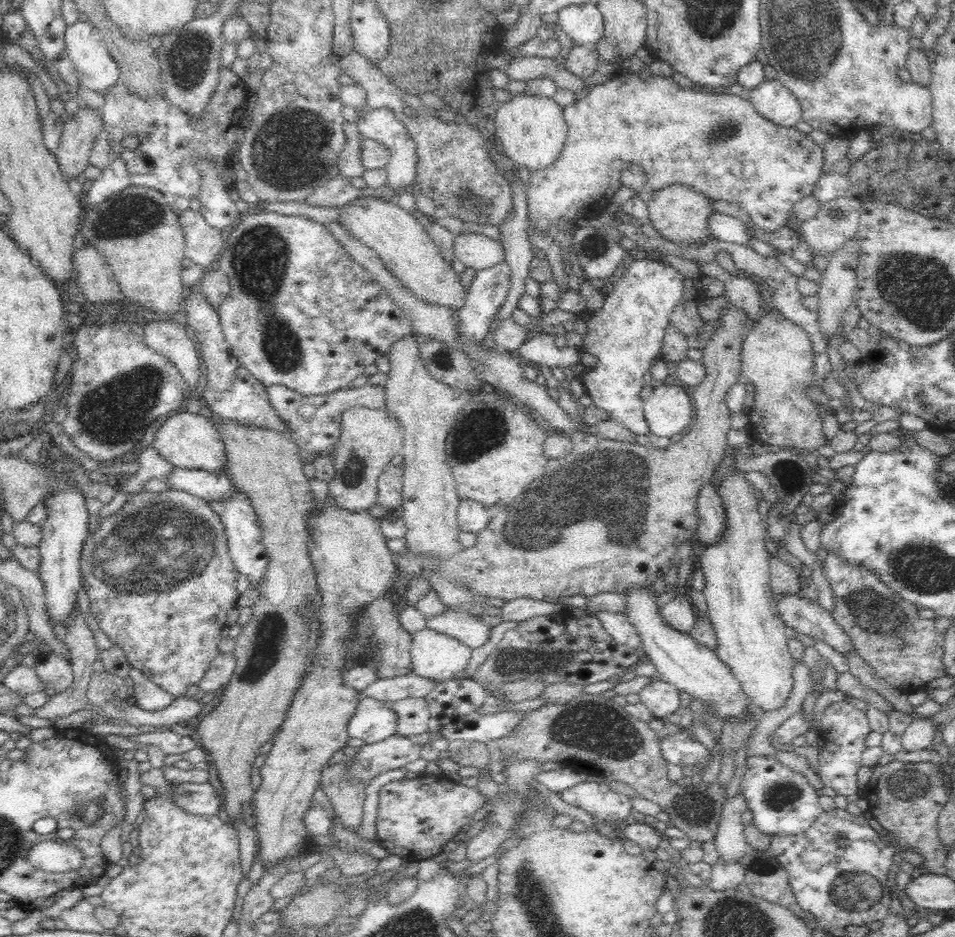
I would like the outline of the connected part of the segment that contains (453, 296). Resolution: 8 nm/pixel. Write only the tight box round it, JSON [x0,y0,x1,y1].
[338,196,467,310]

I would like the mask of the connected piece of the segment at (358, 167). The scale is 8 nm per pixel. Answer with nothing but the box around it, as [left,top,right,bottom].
[338,121,365,178]

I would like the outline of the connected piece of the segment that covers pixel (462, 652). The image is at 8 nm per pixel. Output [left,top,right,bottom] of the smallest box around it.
[412,627,472,681]

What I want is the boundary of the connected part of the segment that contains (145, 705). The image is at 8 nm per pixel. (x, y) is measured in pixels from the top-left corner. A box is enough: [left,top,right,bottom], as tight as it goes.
[128,668,175,712]

